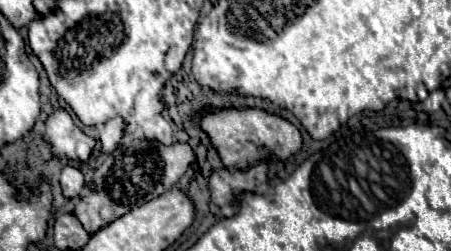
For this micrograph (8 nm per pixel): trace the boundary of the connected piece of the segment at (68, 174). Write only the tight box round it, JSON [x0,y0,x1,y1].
[61,164,85,198]

